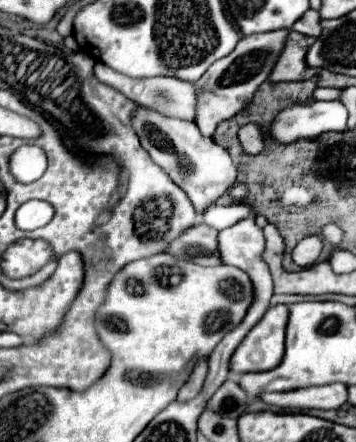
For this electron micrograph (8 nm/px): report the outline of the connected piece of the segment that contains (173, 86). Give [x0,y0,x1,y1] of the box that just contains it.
[98,62,194,120]

